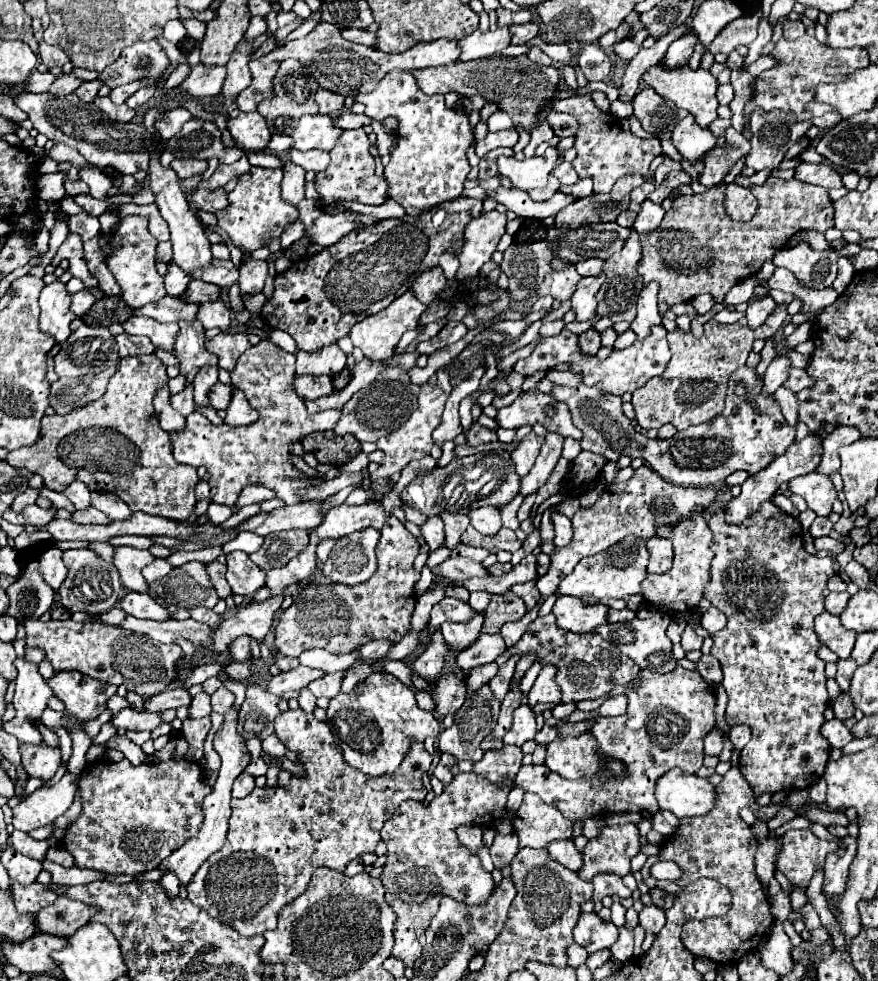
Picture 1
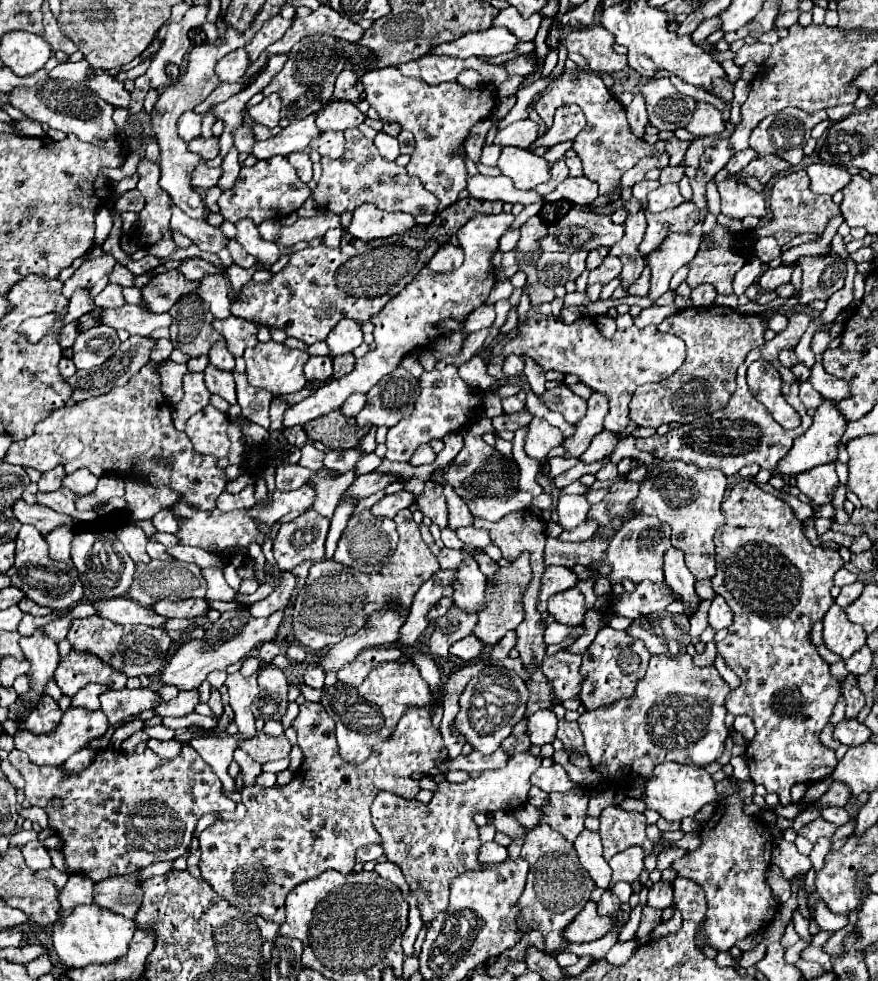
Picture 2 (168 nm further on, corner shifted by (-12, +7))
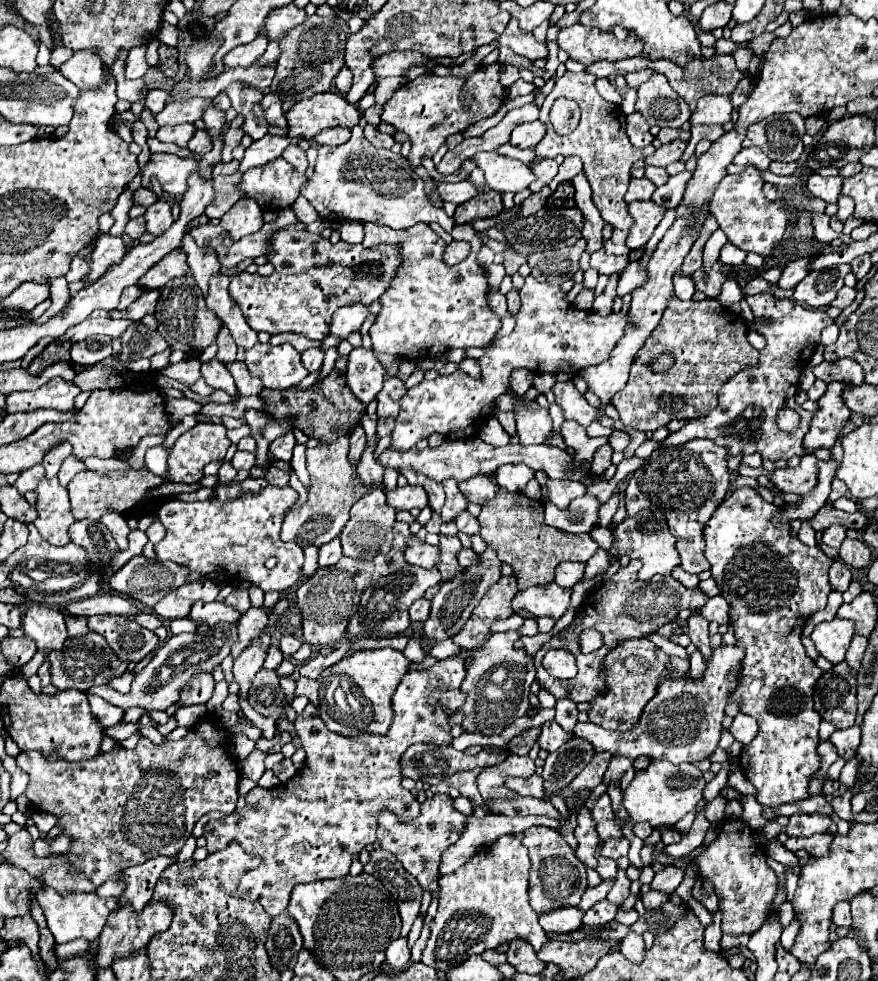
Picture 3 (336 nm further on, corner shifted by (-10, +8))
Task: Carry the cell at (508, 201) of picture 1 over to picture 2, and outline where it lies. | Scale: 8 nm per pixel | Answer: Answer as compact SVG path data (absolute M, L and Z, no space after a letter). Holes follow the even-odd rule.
M472 175L466 181L466 191L472 199L484 199L484 201L504 201L504 203L538 203L542 201L536 191L520 191L512 185L512 181L504 175L488 177L488 175Z

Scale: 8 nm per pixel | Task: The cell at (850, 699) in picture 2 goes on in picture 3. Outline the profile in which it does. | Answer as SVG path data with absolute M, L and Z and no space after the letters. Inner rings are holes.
M840 662L822 674L816 684L814 708L836 728L848 728L856 716L856 676L848 664Z

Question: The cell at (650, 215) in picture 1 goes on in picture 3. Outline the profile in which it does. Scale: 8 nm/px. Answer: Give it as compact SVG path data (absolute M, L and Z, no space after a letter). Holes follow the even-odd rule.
M686 170L676 176L670 176L670 180L664 186L656 188L652 200L662 208L676 208L676 204L680 204L680 200L682 200L682 194L684 194L684 188L686 188L686 182L690 176L692 174Z

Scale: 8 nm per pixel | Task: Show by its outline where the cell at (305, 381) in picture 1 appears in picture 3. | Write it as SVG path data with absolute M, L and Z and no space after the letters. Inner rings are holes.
M310 348L306 352L302 352L302 364L308 372L318 372L322 368L322 360L324 360L324 352Z

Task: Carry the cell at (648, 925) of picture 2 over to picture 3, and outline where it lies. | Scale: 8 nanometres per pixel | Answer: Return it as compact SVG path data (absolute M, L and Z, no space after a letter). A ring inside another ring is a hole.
M648 892L648 894L644 894L640 900L644 902L644 906L646 906L648 910L656 910L656 908L662 908L662 906L668 902L668 896L664 896L664 894L660 894L660 892Z

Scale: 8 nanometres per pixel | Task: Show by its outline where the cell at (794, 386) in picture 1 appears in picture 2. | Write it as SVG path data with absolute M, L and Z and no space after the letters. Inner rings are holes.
M820 363L814 365L814 369L812 369L808 381L810 381L812 387L818 389L818 391L822 393L822 397L828 399L828 401L838 403L838 401L850 397L850 387L846 385L846 381L834 377L834 375L830 375L830 373L826 373Z

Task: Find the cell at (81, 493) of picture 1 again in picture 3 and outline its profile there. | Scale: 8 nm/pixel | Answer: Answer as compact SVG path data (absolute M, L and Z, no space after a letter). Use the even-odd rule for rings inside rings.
M68 456L68 458L62 462L62 468L60 468L60 472L58 472L58 482L60 482L60 486L68 486L70 480L72 480L78 472L82 472L84 468L86 468L84 462L76 460L74 456Z

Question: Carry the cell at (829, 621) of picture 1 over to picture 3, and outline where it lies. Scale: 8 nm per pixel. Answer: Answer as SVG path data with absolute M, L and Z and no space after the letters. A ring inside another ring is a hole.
M834 618L830 622L820 622L814 632L812 640L818 648L818 652L830 660L832 664L838 664L844 660L844 654L848 650L848 644L854 636L854 624L846 618Z

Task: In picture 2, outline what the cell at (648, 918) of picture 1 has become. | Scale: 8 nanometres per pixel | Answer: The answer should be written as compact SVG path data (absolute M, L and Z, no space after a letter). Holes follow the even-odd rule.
M658 881L650 887L648 893L648 905L656 909L666 909L672 905L672 883L670 881Z

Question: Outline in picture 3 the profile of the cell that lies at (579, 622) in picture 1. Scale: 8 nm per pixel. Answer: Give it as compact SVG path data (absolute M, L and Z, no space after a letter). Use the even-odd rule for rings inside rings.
M552 582L546 588L528 588L518 592L516 600L512 600L512 608L514 612L526 608L534 616L550 616L558 620L570 608L570 594L572 594L570 588L566 590Z

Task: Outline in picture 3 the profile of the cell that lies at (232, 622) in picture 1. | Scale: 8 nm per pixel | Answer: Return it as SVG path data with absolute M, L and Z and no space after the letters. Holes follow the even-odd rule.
M220 622L212 628L208 628L202 634L178 634L166 640L146 666L138 674L138 680L132 682L132 692L130 694L120 694L114 688L108 686L96 686L88 694L96 694L104 700L110 700L110 704L116 704L120 708L130 708L130 706L142 706L146 710L166 710L178 700L178 694L190 684L190 680L202 672L212 674L214 668L230 656L230 646L238 640L238 624L236 622Z

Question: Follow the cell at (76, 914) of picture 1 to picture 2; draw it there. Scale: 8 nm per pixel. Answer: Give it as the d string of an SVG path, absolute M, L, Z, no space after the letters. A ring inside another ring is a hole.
M140 873L110 877L102 883L94 885L94 901L104 907L112 909L114 913L120 913L124 917L134 919L134 913L138 911L142 903L142 879Z

